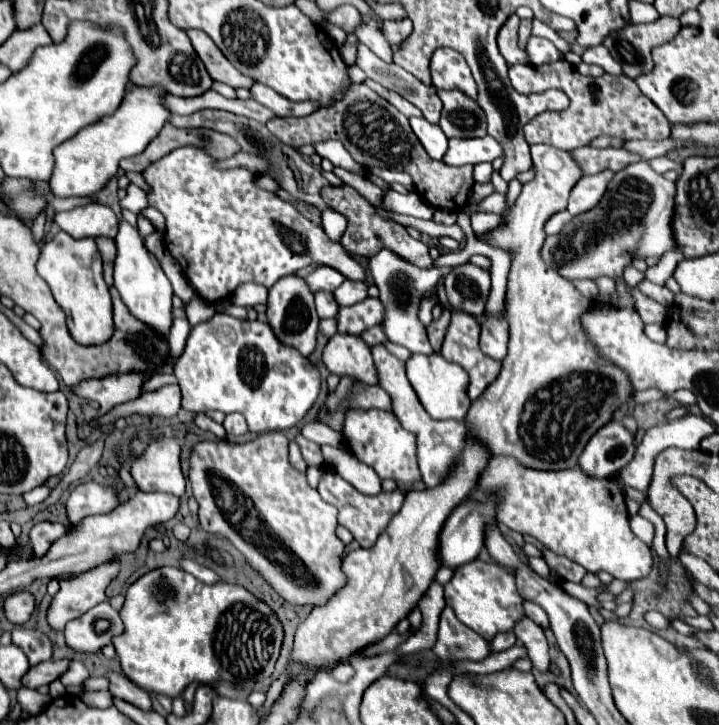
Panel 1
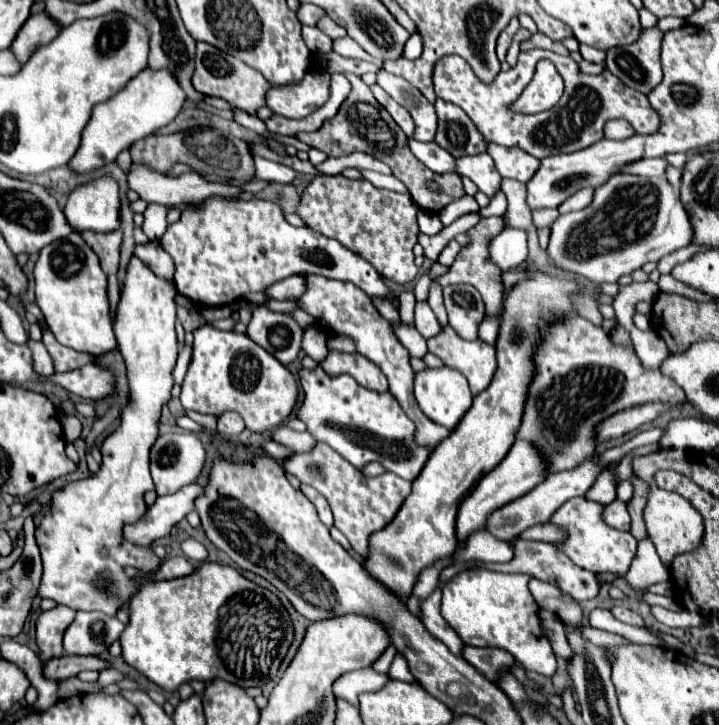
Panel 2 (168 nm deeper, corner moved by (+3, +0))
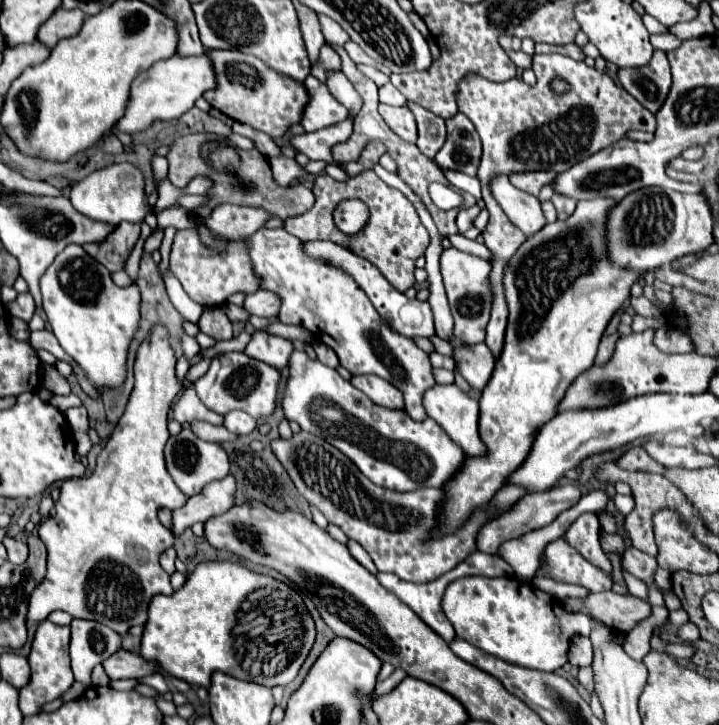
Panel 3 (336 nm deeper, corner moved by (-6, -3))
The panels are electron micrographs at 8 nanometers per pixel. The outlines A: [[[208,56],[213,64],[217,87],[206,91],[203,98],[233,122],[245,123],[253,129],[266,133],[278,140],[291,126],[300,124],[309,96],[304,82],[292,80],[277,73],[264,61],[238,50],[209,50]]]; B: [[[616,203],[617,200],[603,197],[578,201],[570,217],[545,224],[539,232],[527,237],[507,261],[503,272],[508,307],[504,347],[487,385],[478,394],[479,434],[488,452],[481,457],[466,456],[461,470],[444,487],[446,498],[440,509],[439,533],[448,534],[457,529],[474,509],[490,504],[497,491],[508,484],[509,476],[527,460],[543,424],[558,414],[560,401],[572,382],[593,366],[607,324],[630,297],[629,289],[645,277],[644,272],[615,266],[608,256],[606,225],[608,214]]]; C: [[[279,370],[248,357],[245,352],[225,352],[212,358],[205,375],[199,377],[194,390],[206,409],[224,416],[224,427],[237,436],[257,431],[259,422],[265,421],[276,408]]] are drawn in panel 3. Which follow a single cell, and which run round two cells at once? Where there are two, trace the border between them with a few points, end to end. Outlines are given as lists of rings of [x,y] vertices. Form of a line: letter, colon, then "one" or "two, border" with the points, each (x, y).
A: one
B: one
C: two, border (224, 416), (231, 410), (240, 409), (259, 421)

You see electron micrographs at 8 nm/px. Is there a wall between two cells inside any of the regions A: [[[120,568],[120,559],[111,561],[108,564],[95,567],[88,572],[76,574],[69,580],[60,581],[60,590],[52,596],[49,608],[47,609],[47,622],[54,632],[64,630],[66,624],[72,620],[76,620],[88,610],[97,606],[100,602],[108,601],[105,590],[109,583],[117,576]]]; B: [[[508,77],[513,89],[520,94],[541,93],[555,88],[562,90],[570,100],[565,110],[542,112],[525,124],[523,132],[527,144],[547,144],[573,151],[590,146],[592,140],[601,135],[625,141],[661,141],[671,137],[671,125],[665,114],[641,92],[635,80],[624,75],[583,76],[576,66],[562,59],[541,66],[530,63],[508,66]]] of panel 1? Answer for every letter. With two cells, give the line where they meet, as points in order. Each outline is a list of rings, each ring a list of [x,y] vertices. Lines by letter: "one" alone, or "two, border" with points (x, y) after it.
A: one
B: one

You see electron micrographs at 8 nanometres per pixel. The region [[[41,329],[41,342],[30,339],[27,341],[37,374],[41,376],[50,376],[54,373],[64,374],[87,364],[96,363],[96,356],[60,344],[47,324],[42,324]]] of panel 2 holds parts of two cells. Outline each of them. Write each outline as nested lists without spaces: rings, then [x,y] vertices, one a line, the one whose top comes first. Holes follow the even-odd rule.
[[[42,324],[41,329],[41,342],[44,342],[52,358],[55,373],[64,374],[71,370],[76,370],[76,368],[82,368],[87,364],[96,363],[96,356],[87,352],[76,351],[60,344],[47,324]]]
[[[29,339],[27,345],[31,350],[34,360],[34,369],[36,369],[37,374],[41,376],[54,374],[54,364],[44,342]]]

